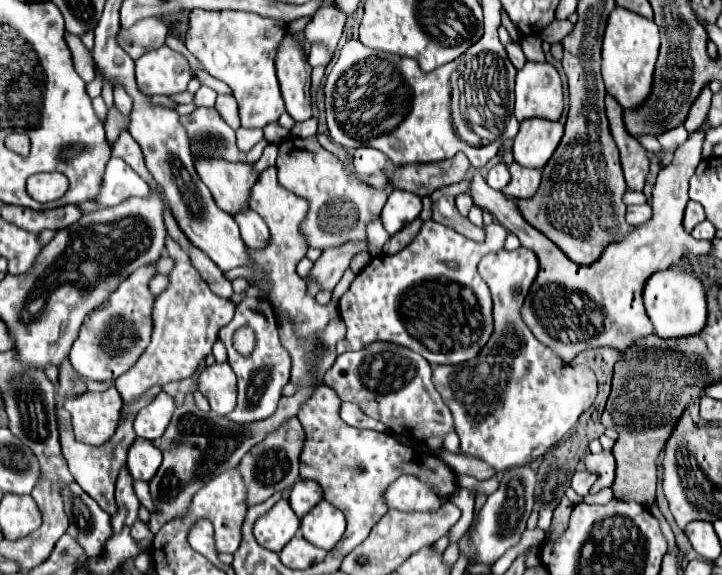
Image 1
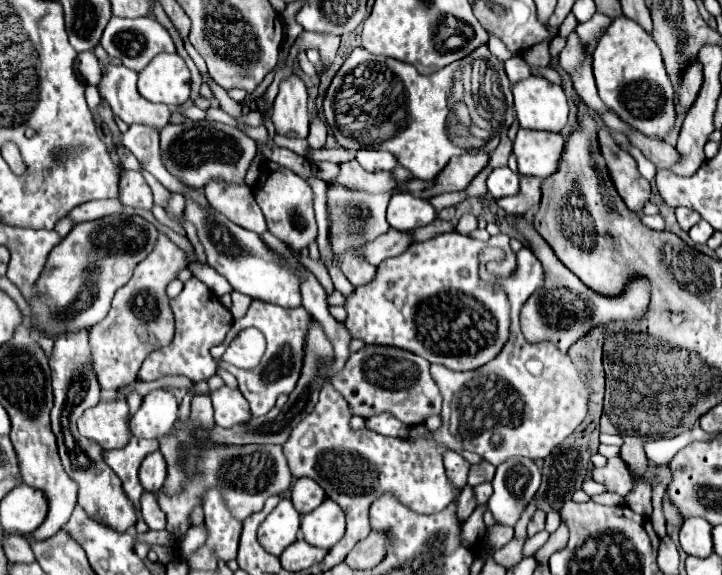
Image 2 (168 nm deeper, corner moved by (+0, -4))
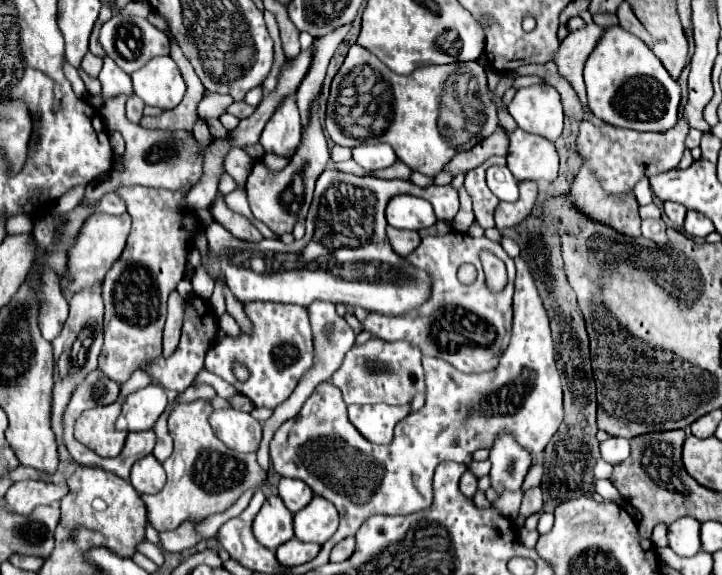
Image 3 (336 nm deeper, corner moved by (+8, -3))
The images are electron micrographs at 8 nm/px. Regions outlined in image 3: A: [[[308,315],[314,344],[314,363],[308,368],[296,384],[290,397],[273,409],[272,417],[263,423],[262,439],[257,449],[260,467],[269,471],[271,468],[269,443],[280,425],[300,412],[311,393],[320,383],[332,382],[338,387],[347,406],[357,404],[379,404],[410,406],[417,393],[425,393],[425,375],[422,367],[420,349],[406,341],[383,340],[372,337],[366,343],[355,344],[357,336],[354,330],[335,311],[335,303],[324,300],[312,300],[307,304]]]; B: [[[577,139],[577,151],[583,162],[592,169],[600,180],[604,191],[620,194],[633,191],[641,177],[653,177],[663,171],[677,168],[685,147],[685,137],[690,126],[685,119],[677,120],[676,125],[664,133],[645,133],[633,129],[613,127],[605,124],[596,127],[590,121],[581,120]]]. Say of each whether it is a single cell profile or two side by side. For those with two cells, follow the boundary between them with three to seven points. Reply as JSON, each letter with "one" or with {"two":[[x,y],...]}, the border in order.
{"A":{"two":[[355,344],[345,353],[339,366],[332,373],[331,381]]},"B":"one"}

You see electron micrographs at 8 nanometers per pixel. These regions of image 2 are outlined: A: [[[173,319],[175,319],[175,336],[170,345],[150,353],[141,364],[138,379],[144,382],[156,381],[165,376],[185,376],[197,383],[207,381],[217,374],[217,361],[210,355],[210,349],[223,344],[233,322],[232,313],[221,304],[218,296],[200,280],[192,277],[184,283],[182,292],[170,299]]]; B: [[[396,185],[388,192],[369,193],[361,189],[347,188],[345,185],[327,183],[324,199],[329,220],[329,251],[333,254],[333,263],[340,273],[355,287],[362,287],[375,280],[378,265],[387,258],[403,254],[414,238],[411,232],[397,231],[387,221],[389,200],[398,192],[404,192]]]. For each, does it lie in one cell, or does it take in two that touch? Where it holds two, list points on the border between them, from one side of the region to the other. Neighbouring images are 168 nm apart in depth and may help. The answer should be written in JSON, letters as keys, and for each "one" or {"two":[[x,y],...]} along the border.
{"A":"one","B":{"two":[[390,227],[387,231],[371,239],[363,247],[364,258],[377,266]]}}

